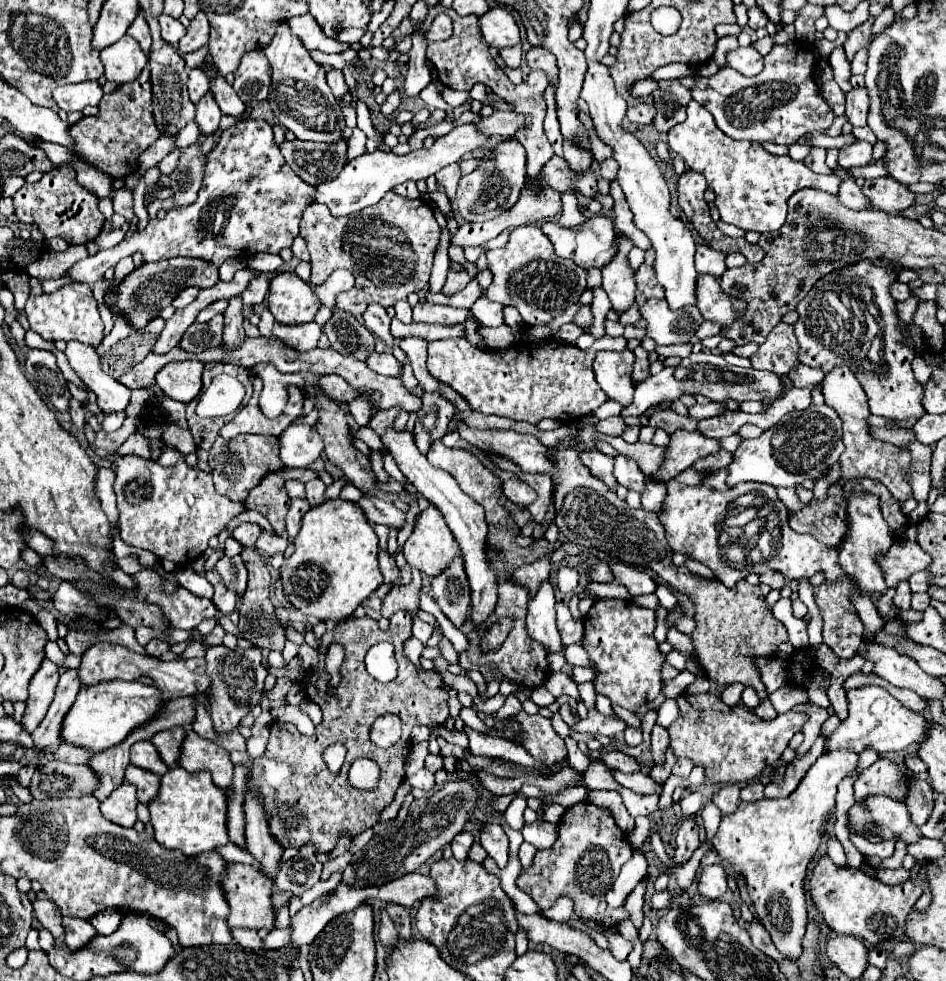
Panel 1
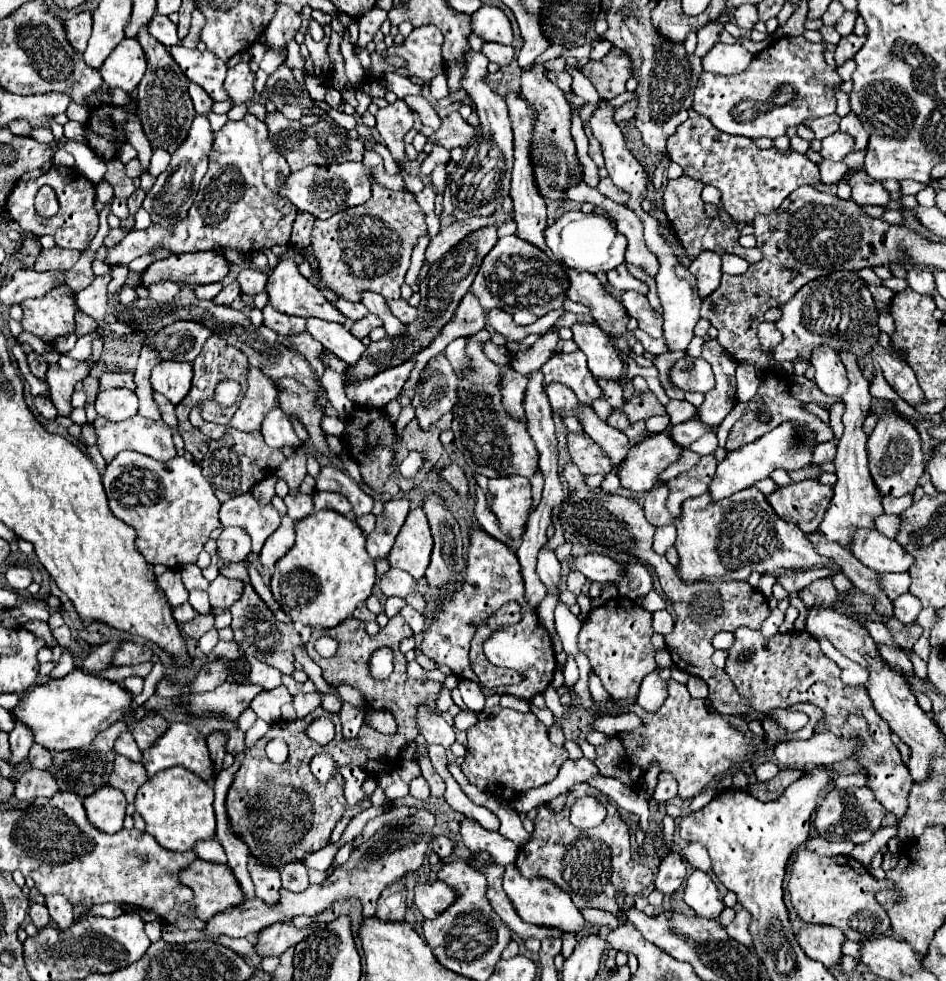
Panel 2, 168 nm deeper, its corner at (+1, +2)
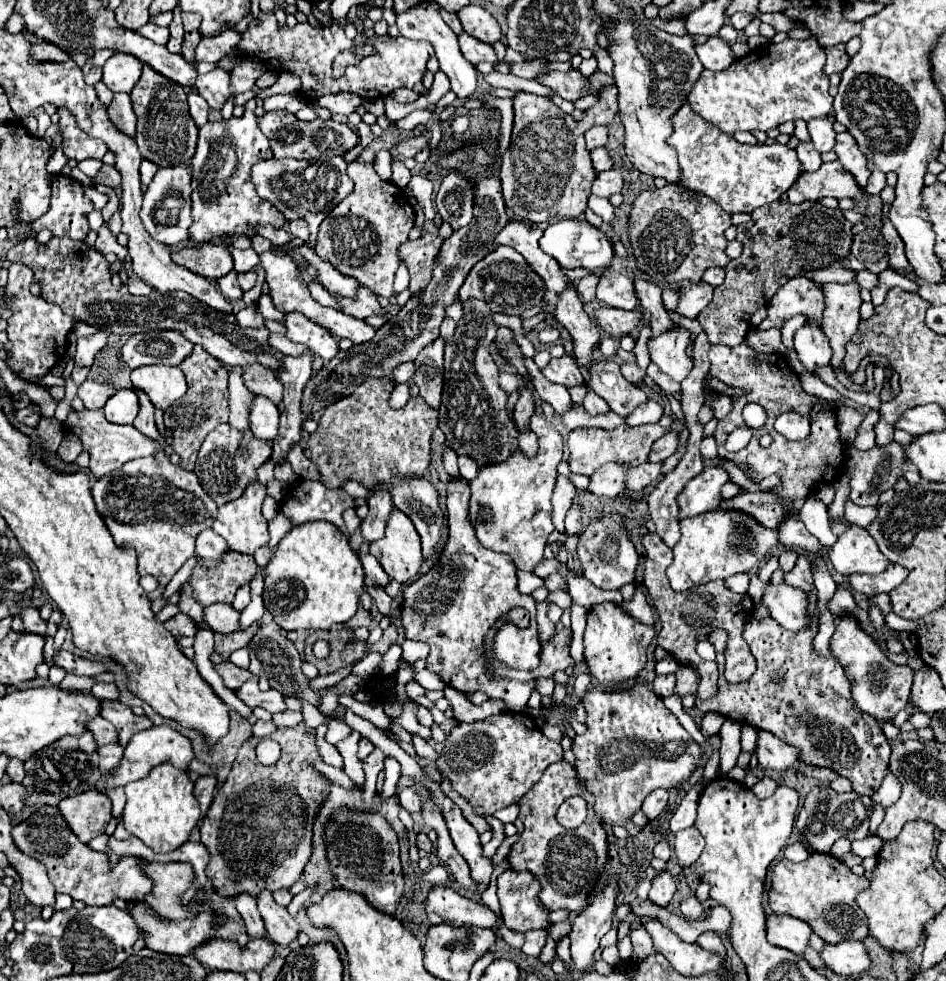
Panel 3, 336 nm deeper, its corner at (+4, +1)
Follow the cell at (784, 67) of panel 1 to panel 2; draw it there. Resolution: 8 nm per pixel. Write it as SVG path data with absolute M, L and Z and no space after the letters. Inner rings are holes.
M803 35L799 37L781 37L773 41L765 51L753 57L751 65L739 73L739 75L719 75L719 73L707 73L703 71L697 83L697 89L693 93L693 109L701 115L705 115L719 131L751 137L751 139L777 139L787 133L787 127L799 127L807 119L817 119L835 113L835 85L841 81L837 71L829 67L823 59L823 51L833 51L833 45L821 45L811 43Z

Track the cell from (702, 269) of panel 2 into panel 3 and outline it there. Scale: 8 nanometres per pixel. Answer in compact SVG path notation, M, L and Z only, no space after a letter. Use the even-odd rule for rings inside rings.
M682 282L680 284L680 298L678 298L678 314L694 320L706 306L708 302L712 300L712 288L698 282L698 284L692 284L692 282Z

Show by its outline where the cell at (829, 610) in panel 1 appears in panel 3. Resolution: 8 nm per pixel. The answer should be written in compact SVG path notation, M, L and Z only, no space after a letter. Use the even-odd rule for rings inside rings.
M798 556L794 568L784 574L784 582L790 584L790 586L796 586L800 590L808 590L810 586L814 586L814 578L812 578L812 572L810 572L810 560L804 558L804 556Z

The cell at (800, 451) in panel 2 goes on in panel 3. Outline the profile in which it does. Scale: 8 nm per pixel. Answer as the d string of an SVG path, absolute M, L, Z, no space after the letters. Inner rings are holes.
M704 468L698 476L686 482L684 490L678 494L678 520L688 516L700 516L704 512L712 512L718 508L720 488L728 482L728 474L722 468Z

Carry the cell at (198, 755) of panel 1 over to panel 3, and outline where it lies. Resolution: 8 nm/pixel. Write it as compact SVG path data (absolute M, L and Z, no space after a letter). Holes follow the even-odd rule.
M162 724L162 726L152 726L148 730L142 730L138 732L134 738L130 738L130 742L126 744L124 748L124 756L122 756L122 762L118 768L114 768L108 776L102 776L92 788L96 792L108 792L110 788L118 788L118 786L126 786L128 782L134 782L134 780L140 780L144 778L154 766L162 764L162 762L170 762L172 766L180 768L180 770L186 770L188 768L188 762L194 758L194 750L192 750L192 744L188 738L184 738L182 734L178 734L174 728L170 728L168 724Z

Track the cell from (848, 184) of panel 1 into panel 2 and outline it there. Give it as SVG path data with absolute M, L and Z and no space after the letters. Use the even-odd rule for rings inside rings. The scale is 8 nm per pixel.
M823 161L819 163L819 169L821 169L821 181L825 185L839 185L841 179L845 177L847 173L847 165L845 163L833 163L833 161Z

